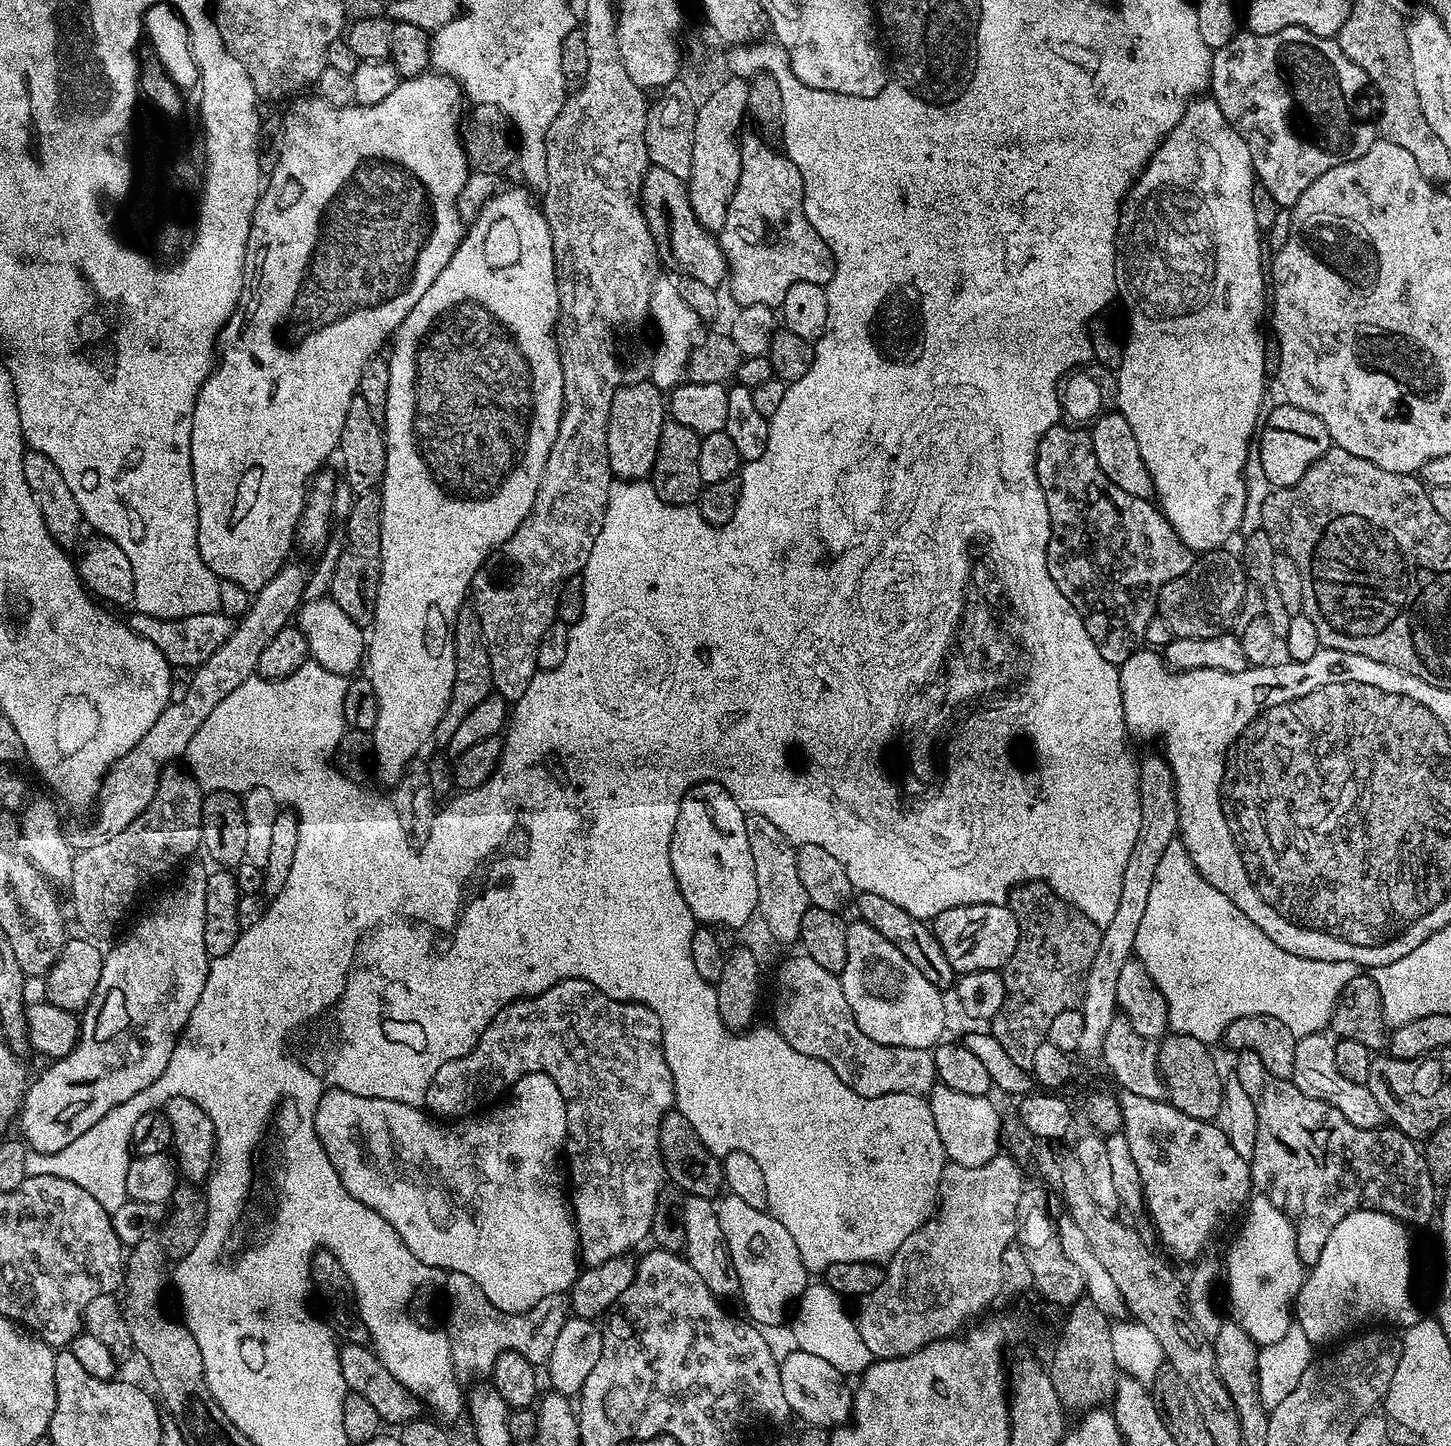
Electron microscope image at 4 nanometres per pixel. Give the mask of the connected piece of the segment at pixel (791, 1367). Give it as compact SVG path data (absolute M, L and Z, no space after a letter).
M793 1350L788 1357L779 1361L782 1378L782 1394L786 1394L789 1413L808 1426L835 1429L849 1423L852 1414L853 1389L848 1388L845 1373L840 1372L830 1362L814 1354Z

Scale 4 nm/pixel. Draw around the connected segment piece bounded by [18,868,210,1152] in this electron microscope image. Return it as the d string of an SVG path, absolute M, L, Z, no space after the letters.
M190 869L185 874L184 881L181 882L180 889L177 892L170 893L149 916L142 917L140 924L133 926L132 933L117 948L107 949L104 952L102 978L94 990L94 998L90 998L87 1008L82 1013L82 1019L80 1020L80 1038L76 1041L75 1052L72 1052L69 1056L63 1056L60 1060L51 1061L47 1065L49 1068L37 1080L35 1077L29 1083L28 1090L24 1094L24 1103L21 1104L18 1113L18 1125L20 1124L21 1130L24 1131L24 1138L22 1137L23 1143L31 1151L56 1152L58 1149L64 1148L74 1138L86 1134L86 1130L90 1130L90 1126L94 1126L99 1122L114 1106L126 1102L126 1098L134 1098L134 1094L138 1094L138 1090L146 1090L146 1086L150 1086L150 1082L157 1080L162 1074L162 1070L166 1070L166 1062L170 1062L170 1054L174 1050L176 1041L180 1033L184 1031L184 1027L194 1010L194 1006L198 1006L198 998L202 994L202 986L206 986L206 978L208 977L210 957L204 945L206 942L206 910L204 909L204 899L206 898L207 881L208 872L205 869Z

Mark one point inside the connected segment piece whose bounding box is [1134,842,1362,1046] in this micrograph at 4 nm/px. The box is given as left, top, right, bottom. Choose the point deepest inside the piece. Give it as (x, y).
(1212, 966)

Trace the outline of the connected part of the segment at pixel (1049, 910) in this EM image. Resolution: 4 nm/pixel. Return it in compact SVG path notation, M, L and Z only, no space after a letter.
M1036 882L1031 886L1020 884L1013 888L1008 893L1007 906L1018 922L1020 937L1014 954L1002 969L1006 996L1002 1010L998 1010L998 1014L990 1021L990 1031L994 1038L998 1038L1002 1050L1006 1050L1006 1054L1010 1054L1010 1058L1014 1058L1018 1066L1028 1070L1032 1066L1034 1050L1038 1050L1038 1046L1042 1046L1042 1042L1048 1039L1050 1022L1054 1022L1054 1017L1062 1014L1062 1010L1080 1007L1084 979L1090 970L1090 962L1094 962L1094 954L1098 954L1102 928L1090 916L1079 912L1073 904L1066 903L1059 892L1044 882Z

